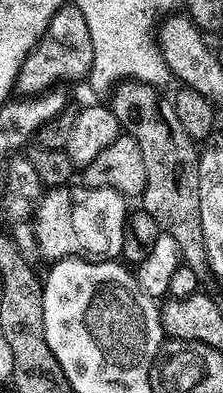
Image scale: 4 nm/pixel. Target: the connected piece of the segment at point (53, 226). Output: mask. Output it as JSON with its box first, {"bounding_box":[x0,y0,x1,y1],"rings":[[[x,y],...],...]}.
{"bounding_box":[37,184,129,261],"rings":[[[80,184],[48,189],[37,208],[37,244],[48,261],[83,257],[112,261],[121,255],[123,232],[129,215],[128,201],[114,189],[88,189]]]}

